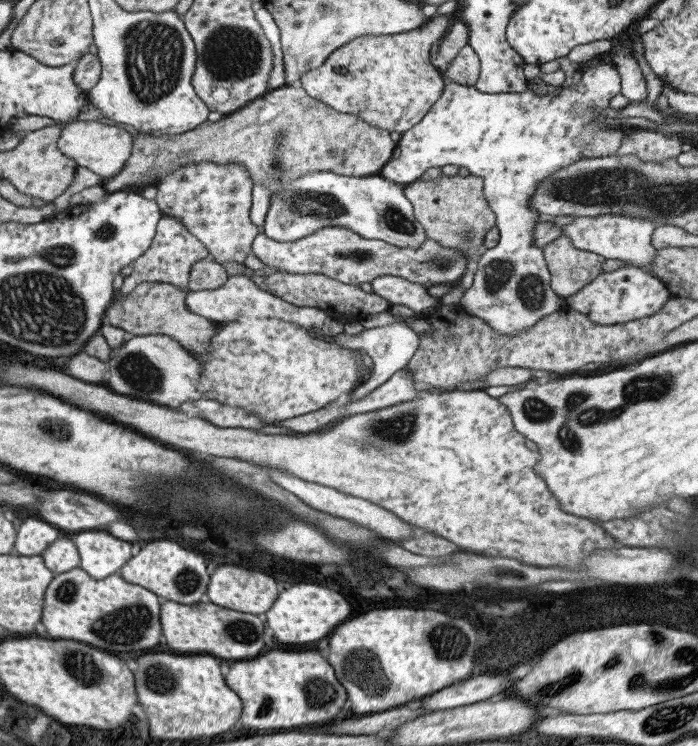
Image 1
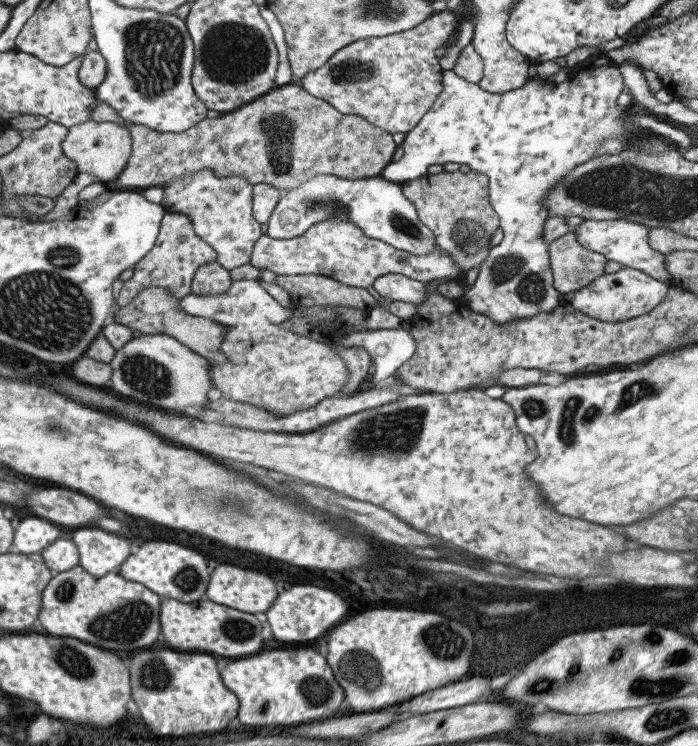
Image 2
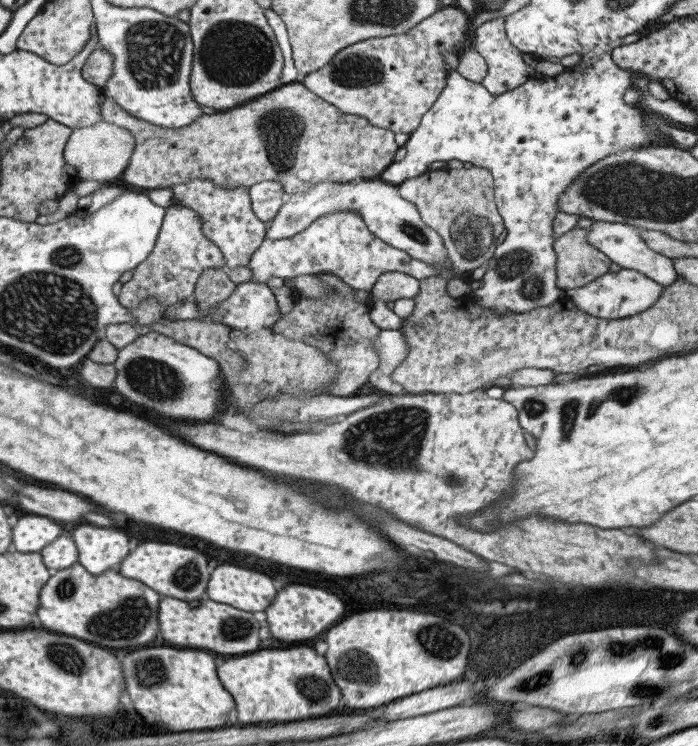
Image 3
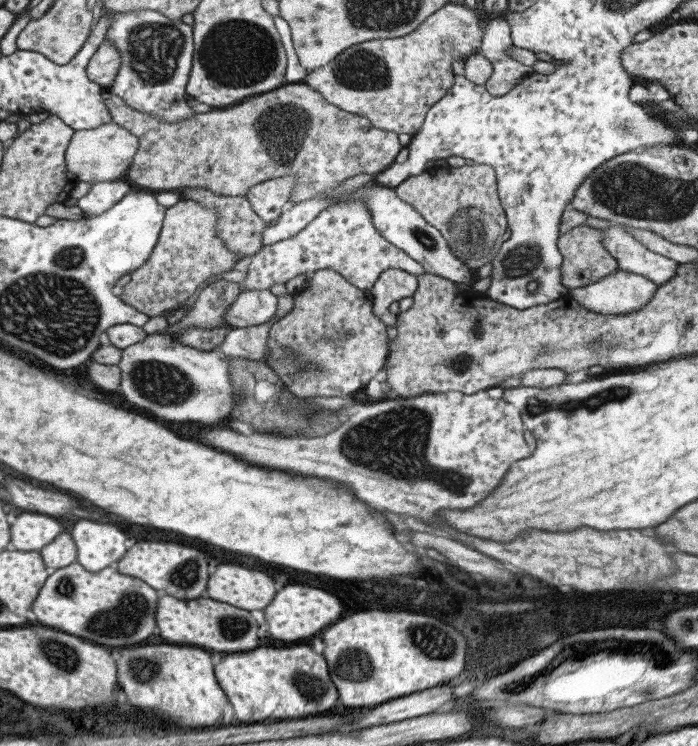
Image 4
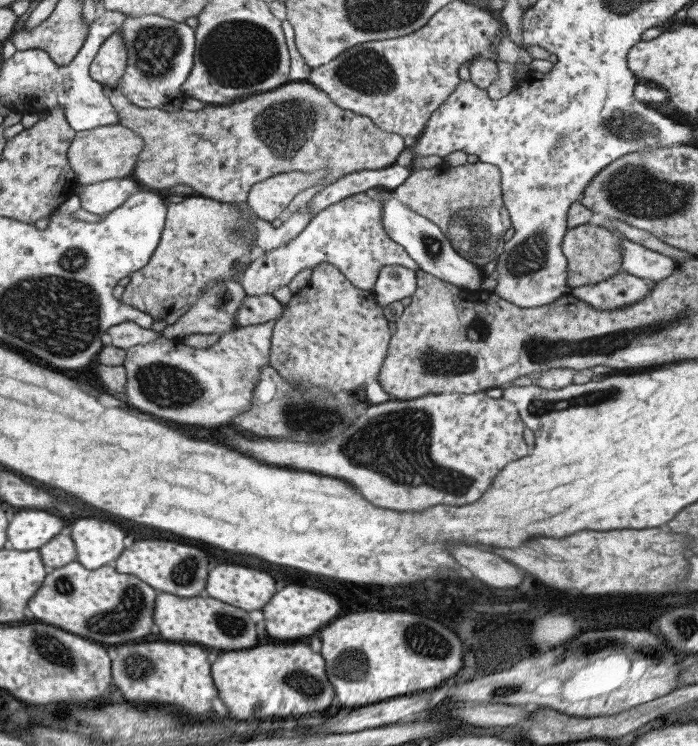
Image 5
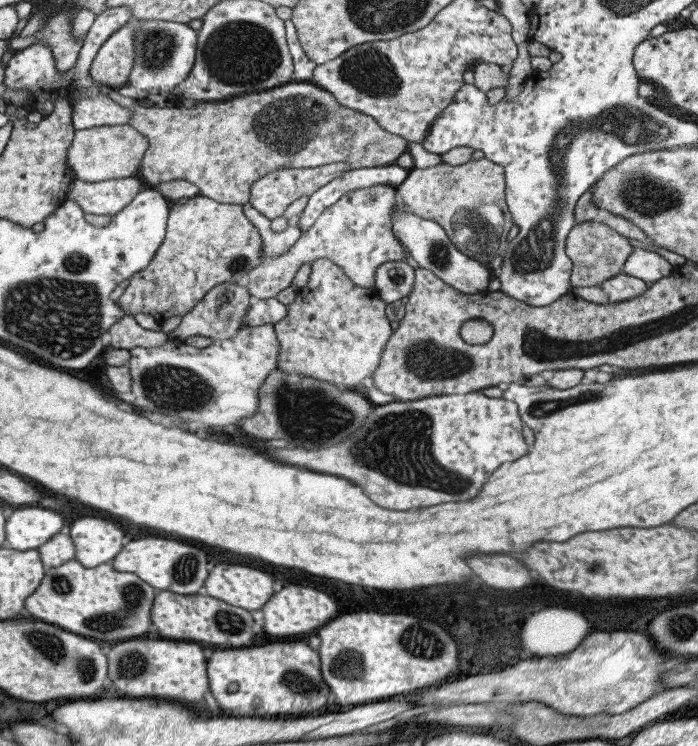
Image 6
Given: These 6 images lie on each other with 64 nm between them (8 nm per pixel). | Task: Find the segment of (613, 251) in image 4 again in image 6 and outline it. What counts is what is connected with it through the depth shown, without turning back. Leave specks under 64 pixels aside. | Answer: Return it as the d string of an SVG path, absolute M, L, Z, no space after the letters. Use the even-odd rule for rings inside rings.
M631 247L631 254L625 259L620 272L651 284L669 275L672 269L663 256L643 248Z

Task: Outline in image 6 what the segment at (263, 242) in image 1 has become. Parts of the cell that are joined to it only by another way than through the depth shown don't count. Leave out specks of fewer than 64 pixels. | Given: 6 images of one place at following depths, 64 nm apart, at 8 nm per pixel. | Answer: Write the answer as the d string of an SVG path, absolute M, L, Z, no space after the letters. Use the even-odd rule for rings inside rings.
M375 184L344 194L317 217L305 233L287 251L277 257L261 255L261 261L247 272L242 283L248 294L259 300L274 298L279 291L290 286L292 278L303 262L327 258L339 266L349 280L361 288L374 284L377 266L385 262L405 262L401 244L391 232L391 209L395 204L395 190L389 184Z

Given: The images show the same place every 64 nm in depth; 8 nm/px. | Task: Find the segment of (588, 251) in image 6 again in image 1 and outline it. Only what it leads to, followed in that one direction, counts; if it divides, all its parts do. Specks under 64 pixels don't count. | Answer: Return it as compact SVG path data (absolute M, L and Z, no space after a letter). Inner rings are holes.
M559 235L542 250L549 270L550 290L563 300L578 292L602 271L602 256L573 248L566 236Z

